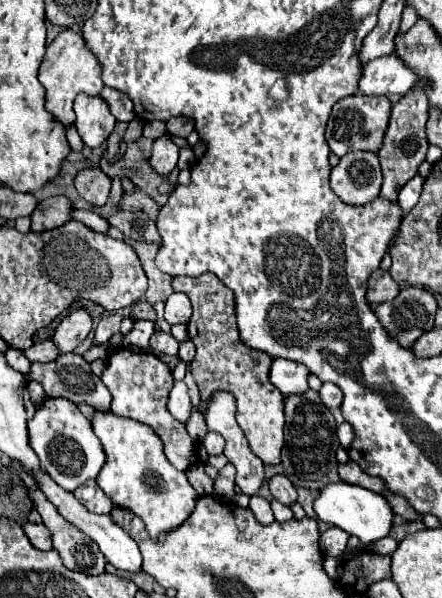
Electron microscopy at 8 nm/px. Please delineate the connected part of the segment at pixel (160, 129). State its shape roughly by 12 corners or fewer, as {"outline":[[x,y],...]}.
{"outline":[[163,121],[145,123],[143,136],[155,140],[167,132]]}

